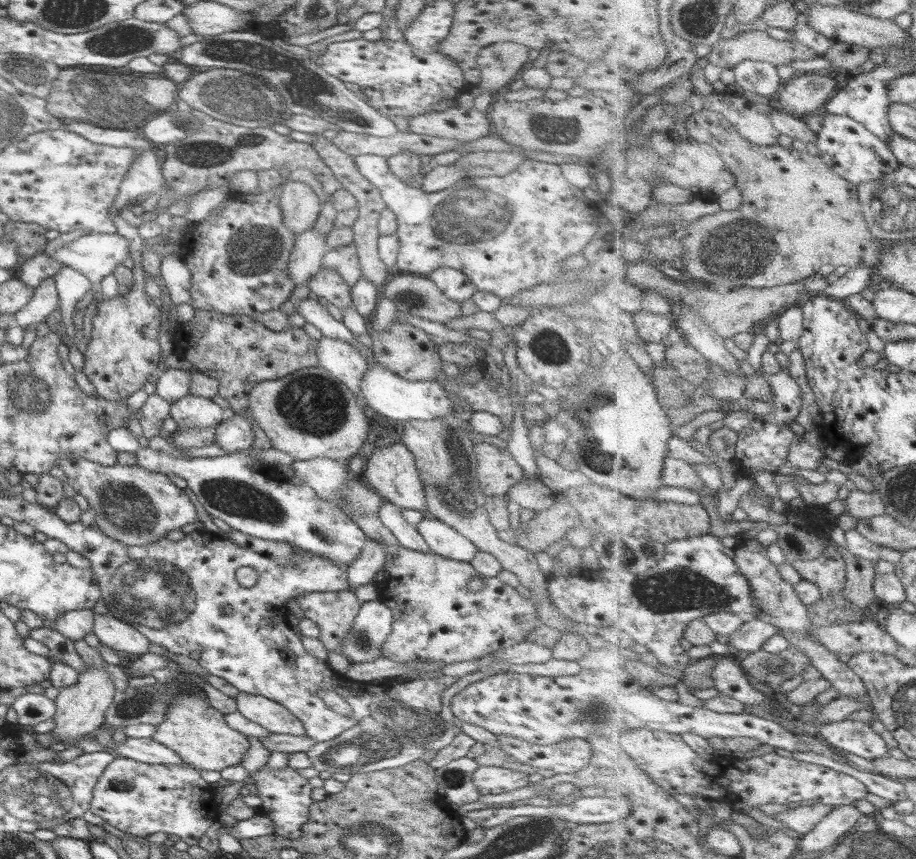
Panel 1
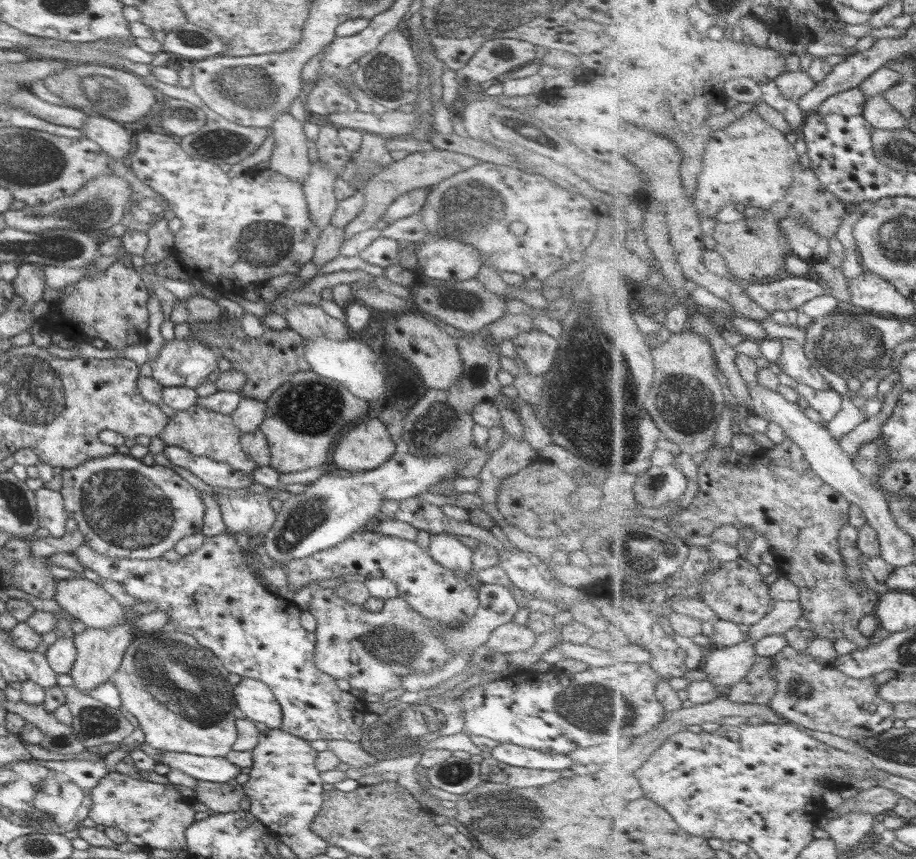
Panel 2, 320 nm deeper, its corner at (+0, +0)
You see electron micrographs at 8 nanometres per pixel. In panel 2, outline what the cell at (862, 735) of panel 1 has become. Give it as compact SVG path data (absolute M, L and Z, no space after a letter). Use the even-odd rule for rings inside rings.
M788 645L774 658L777 666L772 672L778 687L769 705L789 722L857 742L893 728L895 704L882 699L881 684L873 677L848 677L847 673L842 673L838 668L819 664L809 651L797 651Z

